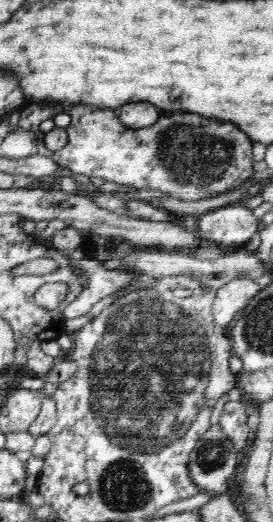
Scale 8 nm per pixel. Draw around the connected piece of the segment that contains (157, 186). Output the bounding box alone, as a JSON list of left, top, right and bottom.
[18,103,255,201]

